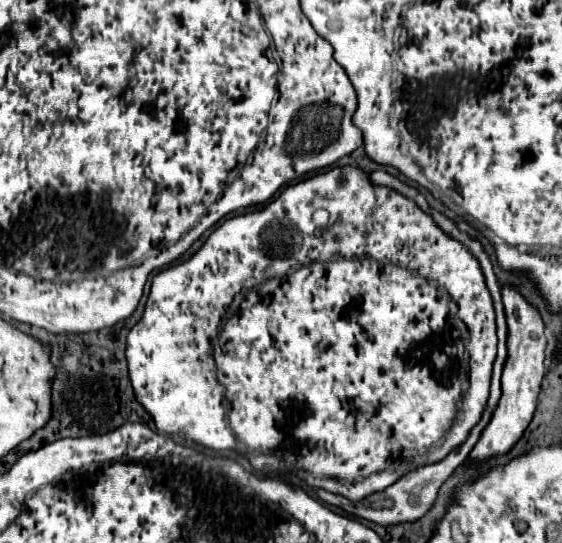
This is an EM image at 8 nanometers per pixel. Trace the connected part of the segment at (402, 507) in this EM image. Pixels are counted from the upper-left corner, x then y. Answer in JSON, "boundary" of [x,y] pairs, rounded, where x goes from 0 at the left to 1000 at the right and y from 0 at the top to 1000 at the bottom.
{"boundary":[[[671,313],[671,317],[664,317],[660,324],[660,335],[667,339],[667,343],[689,343],[689,346],[699,346],[699,350],[706,350],[706,354],[714,354],[717,361],[724,361],[724,365],[731,365],[756,394],[763,394],[770,405],[774,405],[774,413],[785,420],[785,424],[792,424],[792,431],[799,431],[799,435],[806,435],[810,442],[817,442],[817,446],[824,446],[827,453],[835,453],[835,464],[842,464],[842,471],[852,479],[852,486],[856,486],[856,497],[859,497],[859,505],[863,505],[863,523],[867,523],[867,530],[870,530],[870,538],[874,538],[874,545],[877,545],[877,564],[881,564],[881,582],[884,582],[884,622],[888,622],[888,634],[884,634],[884,663],[877,667],[877,700],[874,700],[874,726],[870,726],[870,737],[867,737],[867,751],[863,751],[863,759],[856,762],[856,773],[842,785],[842,792],[835,796],[835,803],[831,803],[831,810],[820,818],[820,821],[813,821],[813,825],[806,825],[788,847],[781,847],[781,851],[774,851],[774,855],[760,855],[760,858],[749,858],[749,862],[742,862],[742,866],[735,866],[735,869],[728,869],[728,873],[721,873],[721,877],[714,877],[714,884],[706,884],[706,888],[699,888],[696,895],[689,895],[685,902],[678,902],[678,906],[667,906],[667,910],[657,910],[653,917],[646,917],[646,921],[639,921],[639,924],[628,924],[628,921],[621,921],[621,917],[614,917],[614,913],[603,913],[603,910],[593,910],[593,906],[582,906],[582,902],[575,902],[575,899],[568,899],[564,902],[564,913],[575,921],[575,924],[582,924],[582,928],[589,928],[589,932],[603,932],[603,936],[610,936],[614,943],[621,943],[621,947],[628,947],[628,950],[639,950],[639,954],[649,954],[649,958],[660,958],[660,961],[671,961],[671,965],[681,965],[681,969],[692,969],[692,965],[710,965],[710,961],[738,961],[742,954],[749,954],[763,936],[767,936],[767,928],[774,924],[774,917],[778,917],[778,902],[781,902],[781,895],[802,877],[802,869],[835,840],[835,832],[842,829],[842,821],[849,818],[849,810],[852,810],[852,799],[856,799],[856,792],[863,788],[863,781],[870,781],[870,770],[877,766],[877,751],[884,751],[884,737],[888,737],[888,729],[891,729],[891,681],[895,681],[895,670],[899,670],[899,656],[902,656],[902,637],[899,637],[899,626],[902,626],[902,597],[899,597],[899,575],[895,575],[895,556],[891,556],[891,530],[884,527],[884,516],[881,516],[881,505],[877,505],[877,490],[874,490],[874,483],[870,483],[870,471],[859,464],[859,457],[856,457],[856,449],[849,446],[849,442],[842,442],[842,438],[835,438],[831,431],[824,431],[824,427],[817,427],[813,424],[813,416],[799,405],[799,401],[792,401],[788,394],[778,394],[770,383],[763,383],[760,379],[760,368],[756,368],[756,361],[753,357],[746,357],[738,346],[731,346],[731,343],[724,343],[724,339],[717,339],[714,331],[706,331],[706,328],[699,328],[696,320],[689,320],[685,313]]]}

